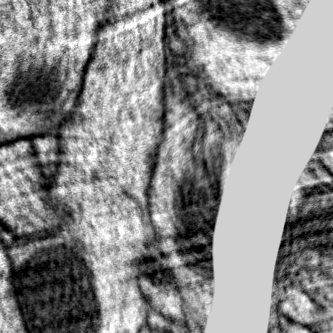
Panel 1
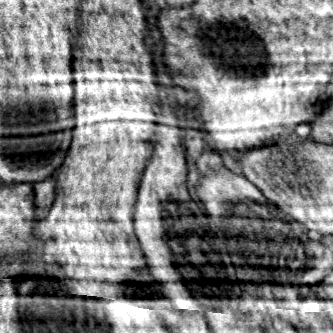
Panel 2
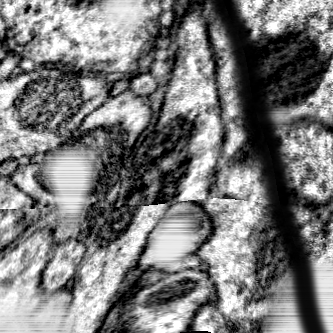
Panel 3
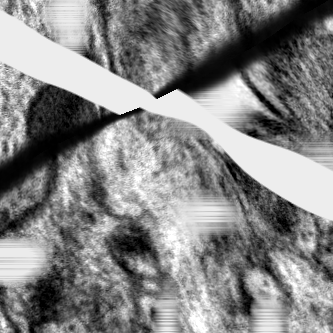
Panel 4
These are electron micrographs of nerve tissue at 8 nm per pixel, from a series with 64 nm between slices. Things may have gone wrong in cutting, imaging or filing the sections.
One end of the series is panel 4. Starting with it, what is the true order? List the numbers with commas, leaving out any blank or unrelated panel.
4, 3, 2, 1

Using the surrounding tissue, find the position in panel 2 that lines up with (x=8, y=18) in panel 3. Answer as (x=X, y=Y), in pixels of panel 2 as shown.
(x=324, y=78)

